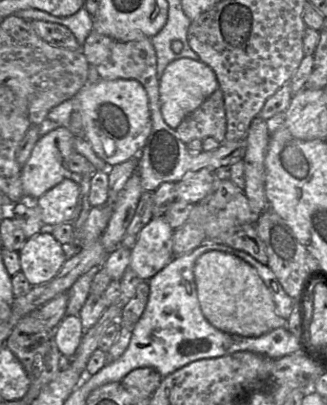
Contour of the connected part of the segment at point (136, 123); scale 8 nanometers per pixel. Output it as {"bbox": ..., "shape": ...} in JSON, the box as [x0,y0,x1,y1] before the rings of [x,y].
{"bbox":[72,79,152,167],"shape":[[[100,79],[96,83],[86,83],[72,100],[74,110],[82,114],[85,139],[108,167],[138,157],[152,127],[149,97],[139,81]]]}

